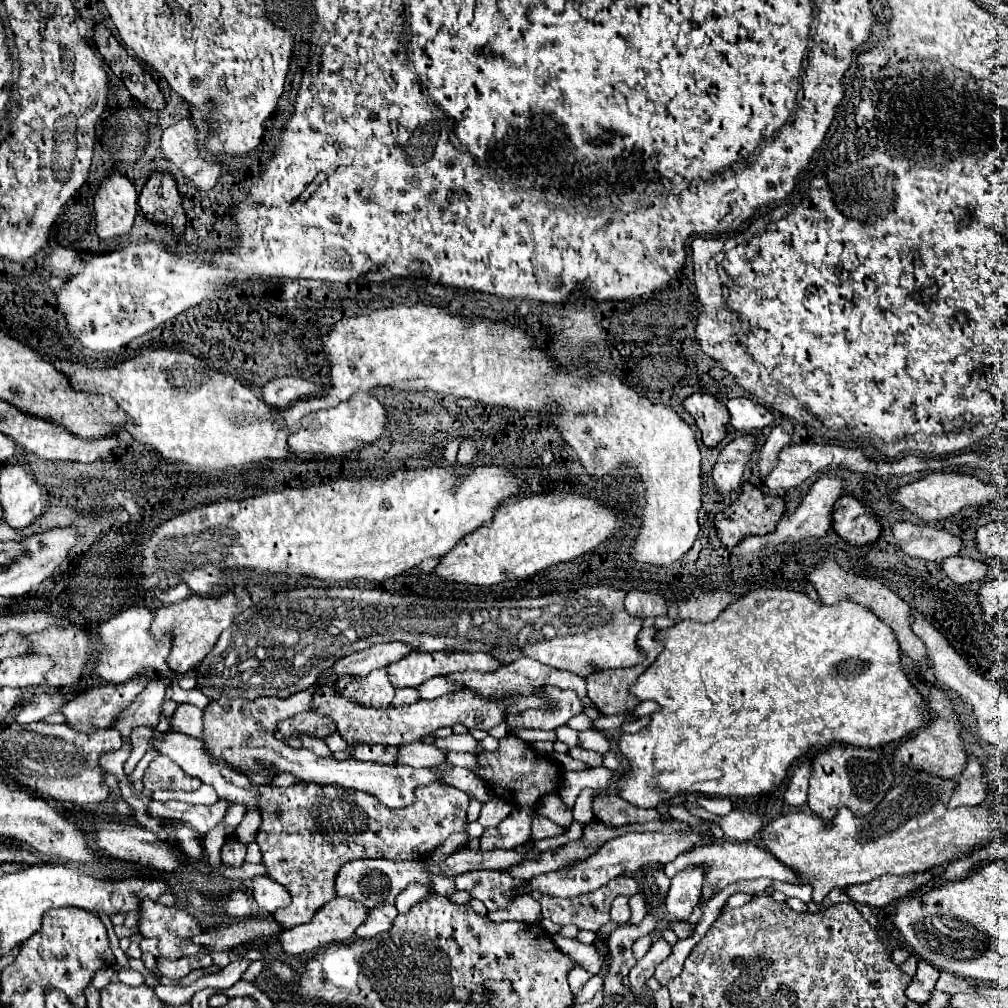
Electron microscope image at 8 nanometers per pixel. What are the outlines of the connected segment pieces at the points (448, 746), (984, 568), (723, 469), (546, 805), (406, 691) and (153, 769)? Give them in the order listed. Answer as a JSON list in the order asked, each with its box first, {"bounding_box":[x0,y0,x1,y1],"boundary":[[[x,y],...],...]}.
[{"bounding_box":[434,734,486,754],"boundary":[[[452,734],[450,738],[438,738],[434,744],[440,746],[440,748],[444,748],[444,750],[450,750],[450,752],[472,752],[472,754],[486,752],[480,746],[480,742],[476,738],[472,738],[470,734],[464,734],[464,736]]]},{"bounding_box":[940,556,988,584],"boundary":[[[952,556],[946,558],[940,568],[946,572],[948,578],[952,578],[956,584],[966,584],[966,582],[976,582],[986,578],[988,574],[988,564],[980,560],[972,560],[966,556]]]},{"bounding_box":[712,434,758,492],"boundary":[[[744,434],[724,446],[712,470],[714,486],[718,492],[738,490],[742,486],[742,474],[746,470],[746,464],[750,462],[752,452],[756,450],[756,444],[758,444],[758,436]]]},{"bounding_box":[535,792,572,828],"boundary":[[[556,792],[544,796],[540,800],[539,806],[536,806],[535,811],[538,815],[556,822],[558,826],[568,828],[572,824],[572,812],[570,812],[570,808],[562,802],[562,798]]]},{"bounding_box":[392,688,420,706],"boundary":[[[400,688],[400,690],[396,690],[392,706],[406,706],[406,704],[414,704],[418,700],[420,700],[420,694],[416,688]]]},{"bounding_box":[142,756,196,790],"boundary":[[[158,756],[154,762],[150,762],[150,766],[144,772],[142,778],[144,786],[148,790],[192,790],[196,788],[196,778],[186,776],[184,770],[180,770],[180,766],[176,766],[176,762],[172,762],[166,756]]]}]

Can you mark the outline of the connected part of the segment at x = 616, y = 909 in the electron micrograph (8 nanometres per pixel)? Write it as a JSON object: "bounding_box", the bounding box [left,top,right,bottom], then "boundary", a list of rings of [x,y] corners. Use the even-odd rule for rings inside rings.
{"bounding_box":[612,896,630,924],"boundary":[[[618,896],[612,902],[612,920],[618,924],[626,924],[630,920],[630,906],[628,906],[628,896]]]}

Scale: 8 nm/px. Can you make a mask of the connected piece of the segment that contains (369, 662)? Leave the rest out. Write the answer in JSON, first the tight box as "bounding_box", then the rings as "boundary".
{"bounding_box":[332,642,414,676],"boundary":[[[386,642],[386,644],[376,644],[360,652],[352,652],[344,656],[340,662],[336,662],[332,668],[336,670],[338,676],[344,674],[354,674],[354,676],[364,676],[376,668],[388,666],[392,662],[398,662],[406,658],[414,648],[408,646],[406,642]]]}

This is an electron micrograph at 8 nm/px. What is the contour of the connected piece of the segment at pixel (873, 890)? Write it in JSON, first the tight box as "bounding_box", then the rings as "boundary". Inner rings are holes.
{"bounding_box":[846,872,934,906],"boundary":[[[912,872],[912,874],[904,874],[904,876],[884,874],[868,884],[848,886],[846,892],[854,902],[870,904],[870,906],[886,906],[886,904],[914,892],[916,888],[928,884],[932,878],[934,878],[932,872]]]}

